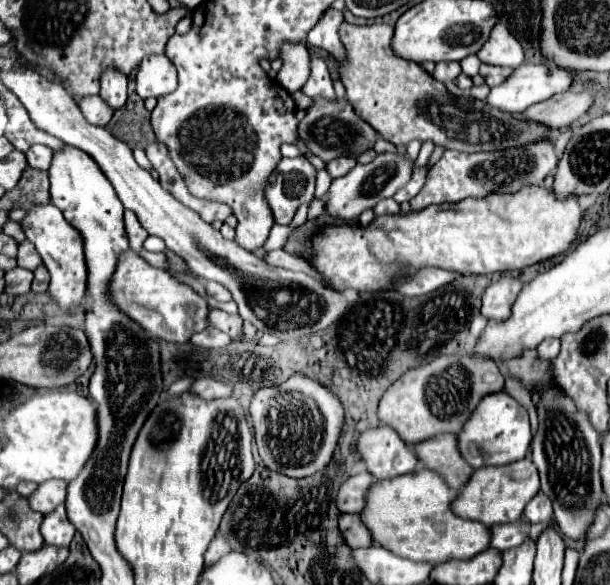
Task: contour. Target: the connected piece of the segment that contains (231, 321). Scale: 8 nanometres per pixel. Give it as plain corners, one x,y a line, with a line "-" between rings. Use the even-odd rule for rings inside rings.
211,308
211,310
209,310
209,320
211,320
213,326
217,326
217,328
223,330
223,332
227,332
231,338
235,338
235,336
241,334
241,324
243,324
243,320
241,320
239,314
227,314
227,312
223,312
223,310

